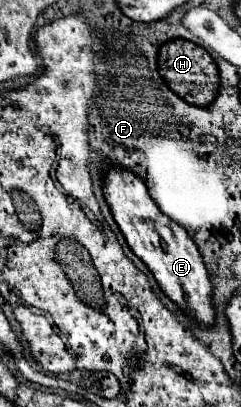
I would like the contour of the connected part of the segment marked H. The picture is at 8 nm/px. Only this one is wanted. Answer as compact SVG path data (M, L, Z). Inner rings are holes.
M175 39L175 43L161 45L157 65L159 65L161 77L167 81L171 91L175 91L189 105L207 107L207 105L213 103L213 99L217 99L219 85L221 85L221 75L219 75L217 63L209 55L209 51L205 51L203 47L199 47L199 45L195 45L187 39Z

